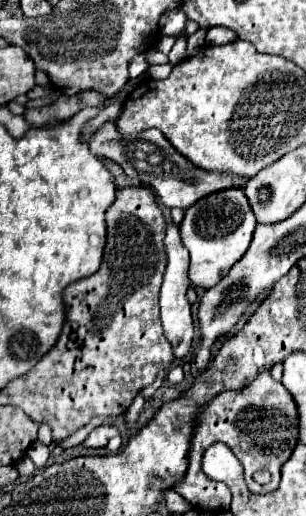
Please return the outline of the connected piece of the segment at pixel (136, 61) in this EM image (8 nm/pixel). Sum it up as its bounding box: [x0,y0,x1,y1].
[128,54,148,80]

